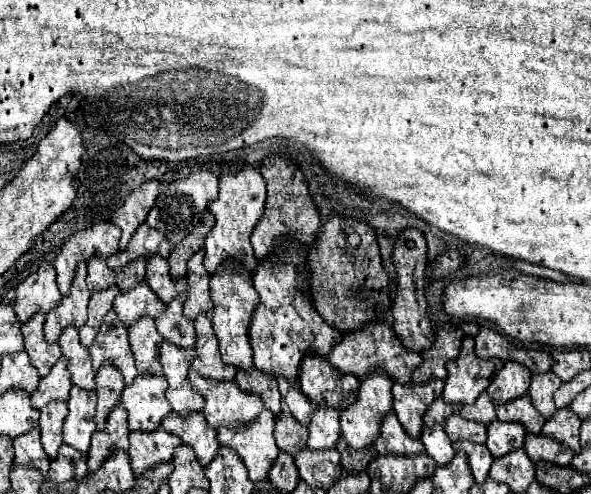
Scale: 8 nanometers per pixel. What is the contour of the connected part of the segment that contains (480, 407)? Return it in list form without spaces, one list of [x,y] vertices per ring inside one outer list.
[[[482,393],[482,397],[478,397],[474,405],[462,405],[460,415],[464,419],[472,419],[472,421],[480,421],[480,423],[488,425],[490,421],[496,419],[496,407],[494,407],[494,401],[490,399],[490,395]]]

